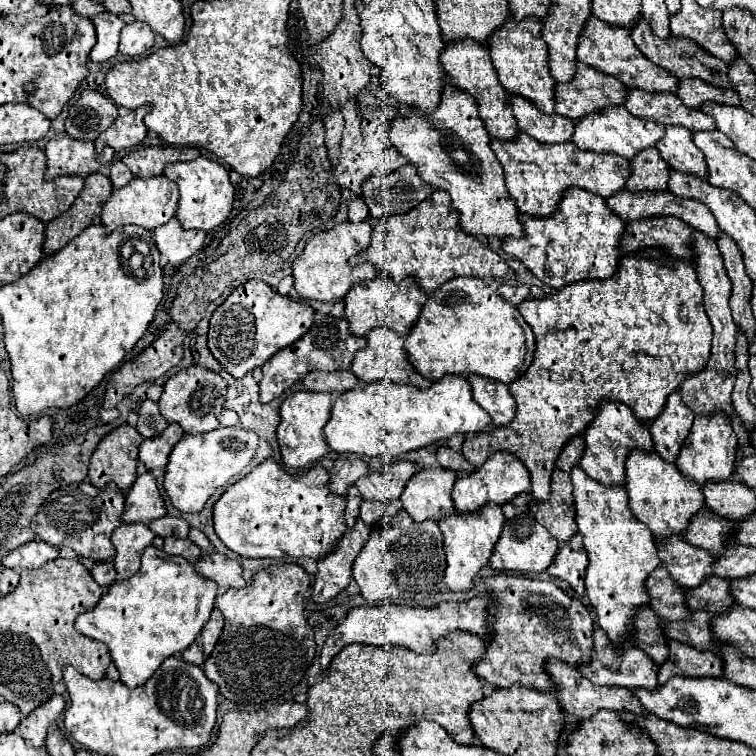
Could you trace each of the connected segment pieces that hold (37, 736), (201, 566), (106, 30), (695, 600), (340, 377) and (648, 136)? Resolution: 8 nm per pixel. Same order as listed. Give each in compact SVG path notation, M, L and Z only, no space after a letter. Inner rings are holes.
M53 694L47 702L43 702L41 706L37 706L21 724L19 724L19 732L25 738L25 742L29 746L43 746L45 744L45 736L47 730L51 726L51 722L57 720L57 716L65 710L65 700L59 694Z
M205 552L201 558L193 564L195 572L217 582L221 590L227 588L241 588L245 586L245 578L241 572L241 564L237 560L231 560L217 552Z
M103 12L91 18L95 30L97 30L97 44L91 50L89 58L93 62L105 62L111 56L117 54L117 46L119 46L119 32L125 26L125 22L111 14L111 12Z
M707 576L697 588L685 590L685 604L691 610L715 612L719 606L731 606L735 602L729 594L729 580L719 576Z
M313 370L303 378L303 386L307 386L307 390L317 392L345 392L357 388L359 380L349 370L337 370L337 372Z
M623 104L607 106L599 112L587 114L583 118L577 118L575 132L573 132L573 144L577 144L581 150L595 150L595 152L615 152L619 156L631 158L635 152L655 146L659 138L663 138L665 126L659 126L657 122L649 122L643 118L637 118L625 110Z

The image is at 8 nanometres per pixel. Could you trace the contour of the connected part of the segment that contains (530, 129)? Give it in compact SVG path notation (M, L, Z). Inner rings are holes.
M511 94L511 106L519 128L533 136L535 140L549 144L571 140L573 130L571 118L565 118L561 114L545 114L533 102L515 94Z

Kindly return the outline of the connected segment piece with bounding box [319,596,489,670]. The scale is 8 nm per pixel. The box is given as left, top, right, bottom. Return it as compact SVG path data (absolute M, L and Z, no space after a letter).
M475 596L471 600L463 602L441 602L431 608L419 608L419 606L401 606L401 604L381 604L381 606L355 606L349 608L343 622L339 622L331 634L327 636L327 642L321 650L319 664L323 670L327 670L331 658L339 654L347 644L361 642L361 644L373 644L373 646L405 646L413 652L427 652L433 650L435 642L449 634L451 630L467 630L479 636L487 636L487 596Z

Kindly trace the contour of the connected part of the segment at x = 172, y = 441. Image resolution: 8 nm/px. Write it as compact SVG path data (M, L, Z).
M169 424L159 436L143 440L139 446L139 458L143 460L147 470L163 470L167 466L167 458L173 450L173 446L181 440L183 428L177 424Z

